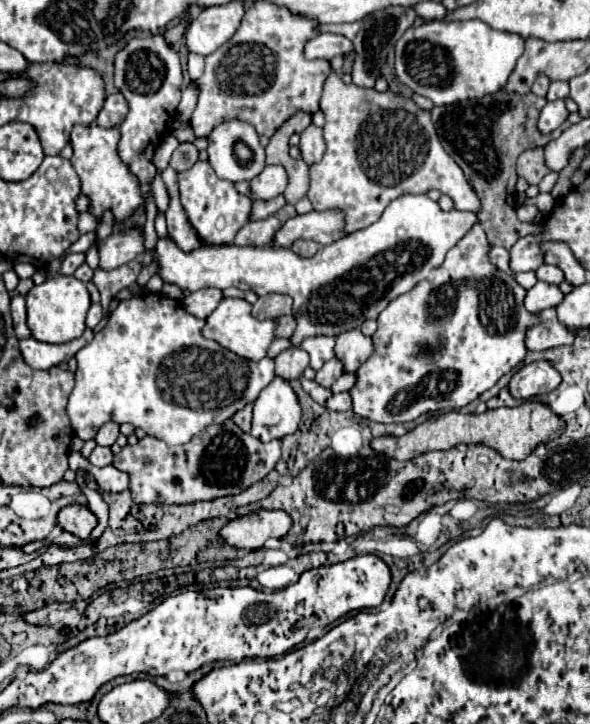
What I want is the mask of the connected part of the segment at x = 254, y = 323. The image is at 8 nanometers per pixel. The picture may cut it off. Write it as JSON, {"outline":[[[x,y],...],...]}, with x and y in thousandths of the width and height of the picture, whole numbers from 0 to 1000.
{"outline":[[[376,412],[369,425],[349,439],[349,450],[342,461],[356,470],[366,470],[380,481],[393,483],[397,489],[420,494],[420,497],[444,497],[464,470],[471,442],[437,442],[427,436],[427,420],[414,417],[414,412]]]}

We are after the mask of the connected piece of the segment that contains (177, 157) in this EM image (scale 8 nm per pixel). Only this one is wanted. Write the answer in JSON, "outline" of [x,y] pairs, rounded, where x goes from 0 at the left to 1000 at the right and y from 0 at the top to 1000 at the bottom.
{"outline":[[[310,196],[295,207],[292,221],[288,221],[288,229],[292,229],[298,238],[308,238],[308,235],[325,232],[325,229],[336,224],[336,218],[336,204],[332,204],[327,198]]]}

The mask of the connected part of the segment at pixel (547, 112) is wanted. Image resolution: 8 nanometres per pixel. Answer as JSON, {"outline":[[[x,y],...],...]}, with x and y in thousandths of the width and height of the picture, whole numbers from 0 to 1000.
{"outline":[[[936,138],[929,141],[919,152],[915,152],[915,160],[912,160],[912,180],[919,185],[932,185],[939,182],[959,163],[963,163],[963,149],[956,144],[956,138]]]}

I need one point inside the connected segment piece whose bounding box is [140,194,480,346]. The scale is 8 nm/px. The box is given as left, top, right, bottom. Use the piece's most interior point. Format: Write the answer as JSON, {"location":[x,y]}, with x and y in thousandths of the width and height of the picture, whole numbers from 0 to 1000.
{"location":[585,391]}

